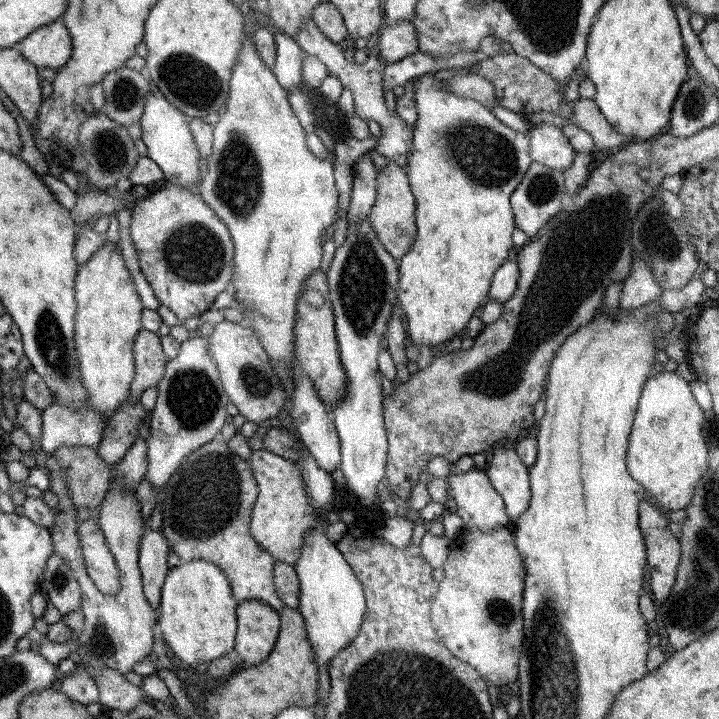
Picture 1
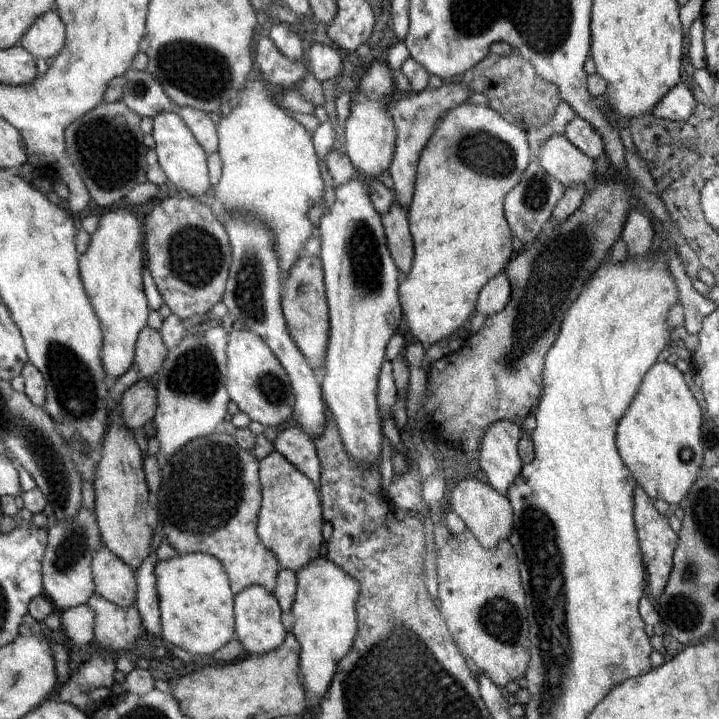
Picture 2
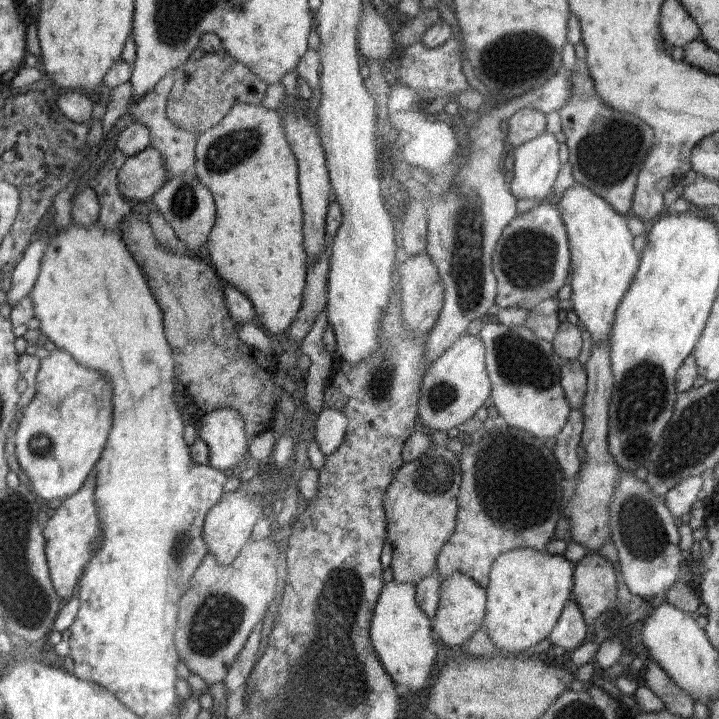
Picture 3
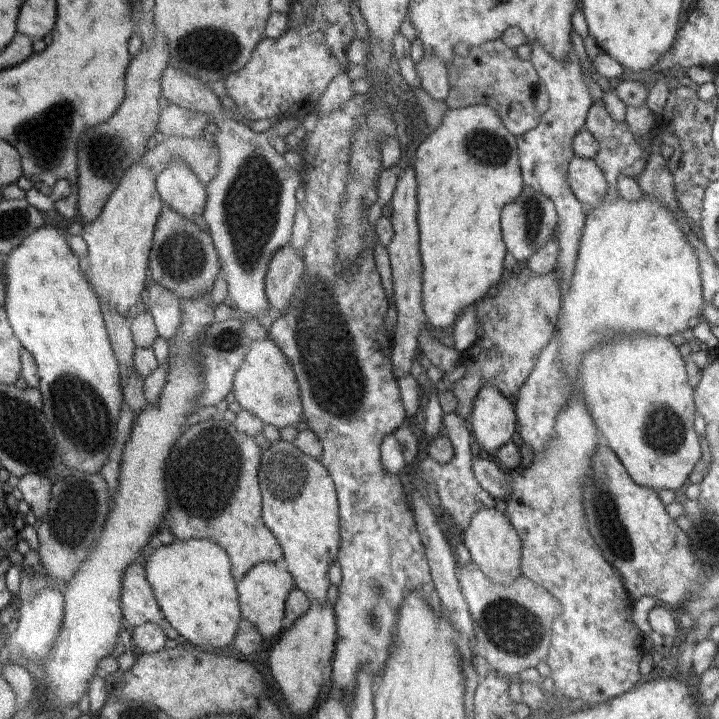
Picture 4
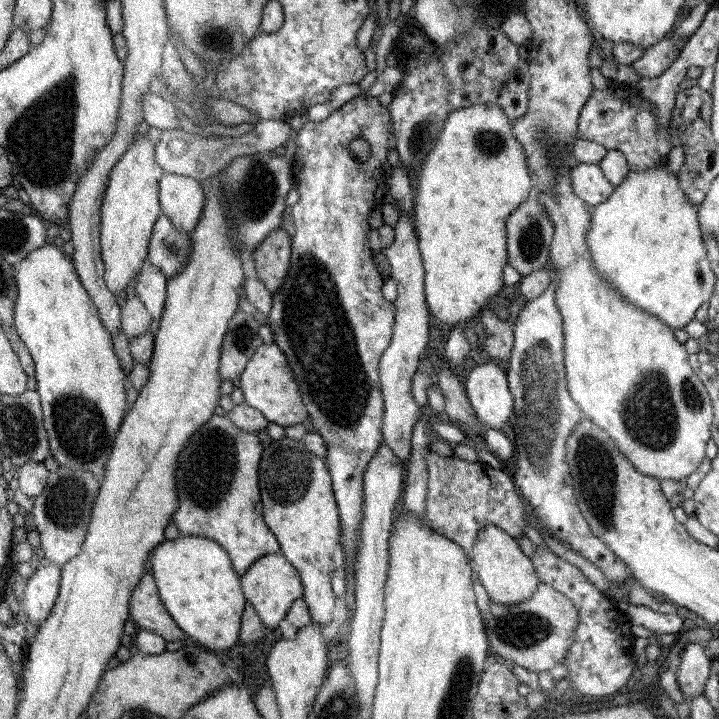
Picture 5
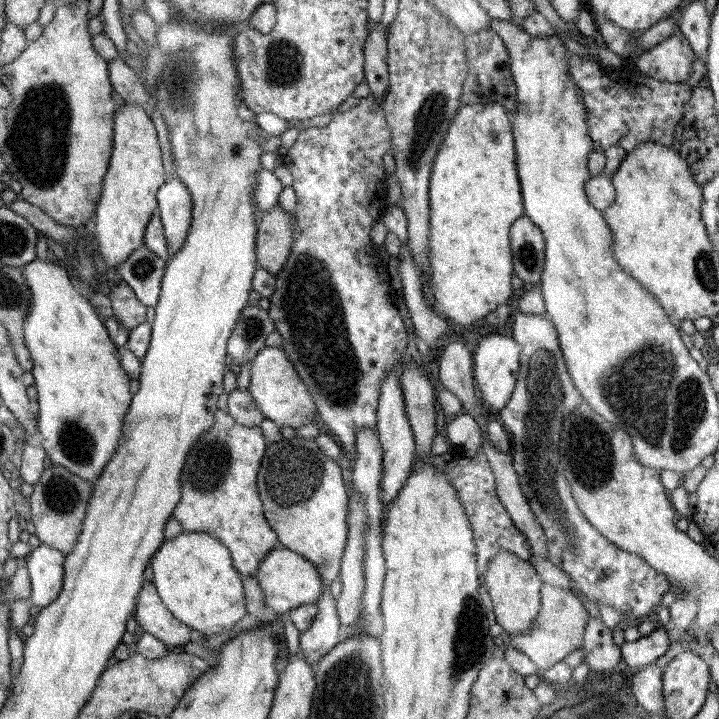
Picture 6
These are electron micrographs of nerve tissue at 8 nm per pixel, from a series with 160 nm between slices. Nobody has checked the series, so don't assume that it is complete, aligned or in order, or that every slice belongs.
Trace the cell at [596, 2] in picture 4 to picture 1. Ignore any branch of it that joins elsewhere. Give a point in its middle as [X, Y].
[636, 58]

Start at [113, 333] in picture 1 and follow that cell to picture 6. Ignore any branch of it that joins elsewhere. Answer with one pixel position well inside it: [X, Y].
[128, 199]

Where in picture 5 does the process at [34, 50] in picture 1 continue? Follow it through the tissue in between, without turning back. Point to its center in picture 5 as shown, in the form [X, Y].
[34, 7]

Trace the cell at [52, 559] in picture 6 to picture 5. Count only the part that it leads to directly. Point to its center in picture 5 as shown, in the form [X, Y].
[43, 589]

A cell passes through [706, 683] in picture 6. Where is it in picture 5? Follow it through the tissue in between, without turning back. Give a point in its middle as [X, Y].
[696, 668]

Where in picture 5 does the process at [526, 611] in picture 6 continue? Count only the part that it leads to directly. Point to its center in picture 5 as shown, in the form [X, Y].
[510, 578]

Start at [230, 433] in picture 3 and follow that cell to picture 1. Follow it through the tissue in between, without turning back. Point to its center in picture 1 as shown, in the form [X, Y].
[509, 474]

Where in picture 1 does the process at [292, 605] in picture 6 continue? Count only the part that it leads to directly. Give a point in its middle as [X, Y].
[258, 627]

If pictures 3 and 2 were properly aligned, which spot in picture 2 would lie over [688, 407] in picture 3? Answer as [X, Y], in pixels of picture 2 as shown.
[30, 407]

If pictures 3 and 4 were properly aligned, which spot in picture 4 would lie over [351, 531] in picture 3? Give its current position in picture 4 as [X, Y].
[367, 531]

